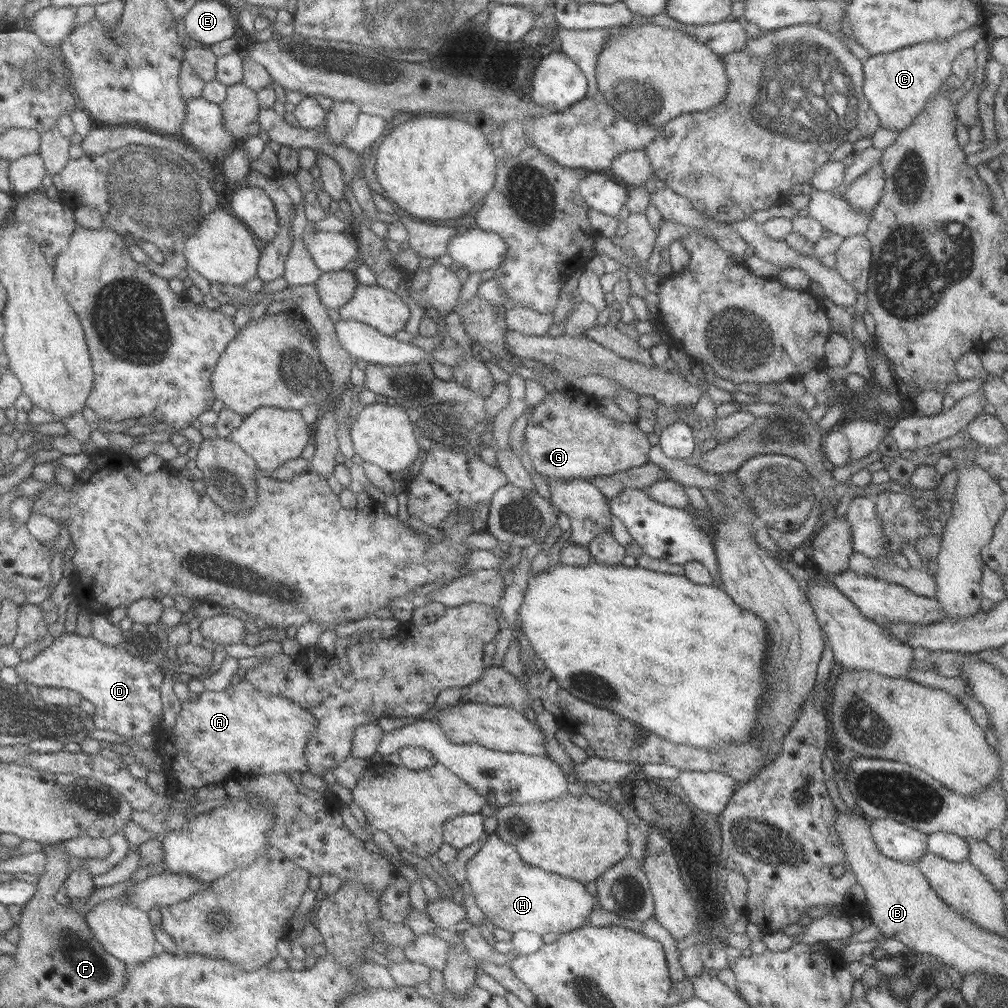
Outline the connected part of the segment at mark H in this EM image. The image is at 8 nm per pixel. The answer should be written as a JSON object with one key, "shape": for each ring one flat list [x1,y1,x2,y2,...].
{"shape":[[493,832,483,840,478,851,465,864,465,876,465,879,470,884,475,904,484,914,484,918,490,920,491,924,498,929,511,933,525,930,541,936,547,932,560,935,575,930,588,922,588,916,593,910,593,904,597,904,596,898,593,898,585,889,585,884,572,878,545,872,545,870,541,870,537,866,531,866,523,862,519,858,515,847,503,842]]}

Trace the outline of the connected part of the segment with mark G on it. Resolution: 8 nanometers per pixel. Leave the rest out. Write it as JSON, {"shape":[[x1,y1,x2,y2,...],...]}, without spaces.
{"shape":[[577,388,547,392,528,415,524,440,534,470,545,480,589,480,592,476,611,476,647,463,650,442,634,419,618,422,597,410,598,398]]}

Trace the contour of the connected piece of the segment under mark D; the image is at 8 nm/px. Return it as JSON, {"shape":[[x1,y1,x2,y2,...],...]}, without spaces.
{"shape":[[67,633,57,636,47,648,34,652,14,668,22,685,30,684,38,690,49,687,77,692,93,705,91,717,97,730,109,730,130,741,151,732,153,724,160,725,157,717,161,715,159,694,163,672,156,663,135,659,119,646,101,645,93,637]]}

